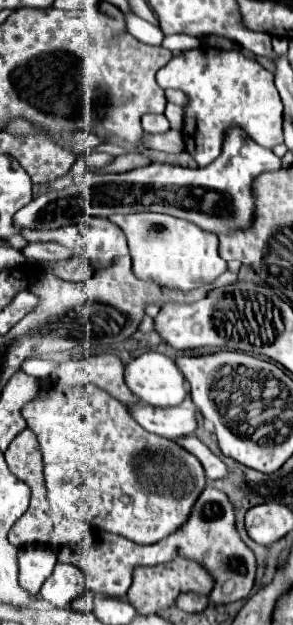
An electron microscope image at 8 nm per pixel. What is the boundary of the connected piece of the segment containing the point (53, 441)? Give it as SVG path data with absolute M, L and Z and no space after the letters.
M91 383L41 385L35 399L25 405L23 417L39 441L51 513L73 523L81 521L79 534L83 535L83 520L93 525L94 530L117 533L139 545L157 543L189 519L189 511L205 487L203 467L191 453L171 439L147 433L133 421L121 401L115 401L115 397Z

